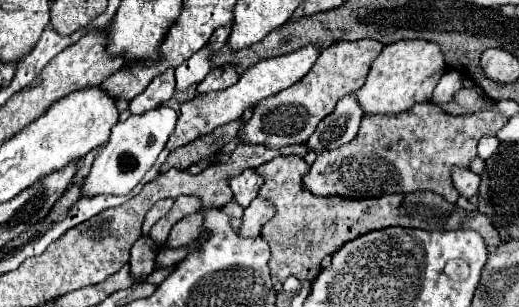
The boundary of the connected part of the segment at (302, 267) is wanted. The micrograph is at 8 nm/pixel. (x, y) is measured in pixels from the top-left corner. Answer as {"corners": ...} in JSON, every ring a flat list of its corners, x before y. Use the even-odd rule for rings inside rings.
{"corners":[[279,157,263,163,257,171,265,177,265,183,259,191,259,197,271,199,275,203,277,215,263,225,261,237,271,245,271,275,279,281,285,281,289,275,297,279,313,281,315,273,321,271,321,265,327,257,333,255,343,243,355,239,367,231,399,225,399,227,419,227,419,229,475,229,483,235,489,247,501,243,499,231,495,225,481,215,479,211,463,211,461,207,445,203,437,193,407,193,407,195,383,195,377,199,343,199,343,197,315,197,309,191,301,189,301,179,309,171,309,165,301,157]]}

